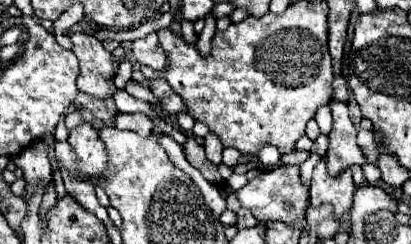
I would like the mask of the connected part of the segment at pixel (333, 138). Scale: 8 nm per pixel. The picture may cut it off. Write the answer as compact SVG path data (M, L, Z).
M332 99L330 111L334 117L334 125L330 131L330 147L328 147L328 171L330 175L338 175L346 167L364 159L360 147L356 145L356 127L350 121L348 105Z

